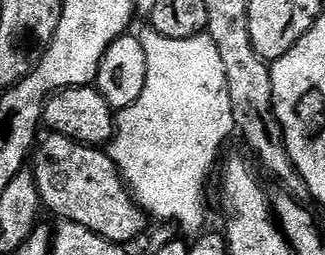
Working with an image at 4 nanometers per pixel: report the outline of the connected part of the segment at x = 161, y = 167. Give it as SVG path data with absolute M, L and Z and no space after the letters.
M149 28L143 30L140 41L146 53L144 92L140 92L132 105L117 111L108 153L126 179L138 205L151 219L179 222L190 236L194 236L203 229L202 221L206 218L206 206L202 203L206 194L206 177L226 137L235 133L228 76L224 76L224 63L220 60L220 52L216 52L216 44L212 44L206 34L197 34L188 40L168 40L168 36L160 36L160 32Z

